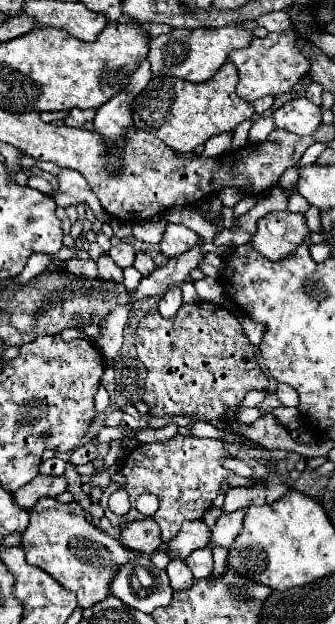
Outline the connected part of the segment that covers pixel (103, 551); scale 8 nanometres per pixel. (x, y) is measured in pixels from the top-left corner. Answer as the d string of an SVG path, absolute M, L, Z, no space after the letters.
M39 499L31 511L29 527L21 537L21 547L29 565L47 571L65 589L77 595L79 607L93 607L109 595L109 579L125 559L133 559L133 551L87 523L85 513L69 513L65 503L57 499Z

